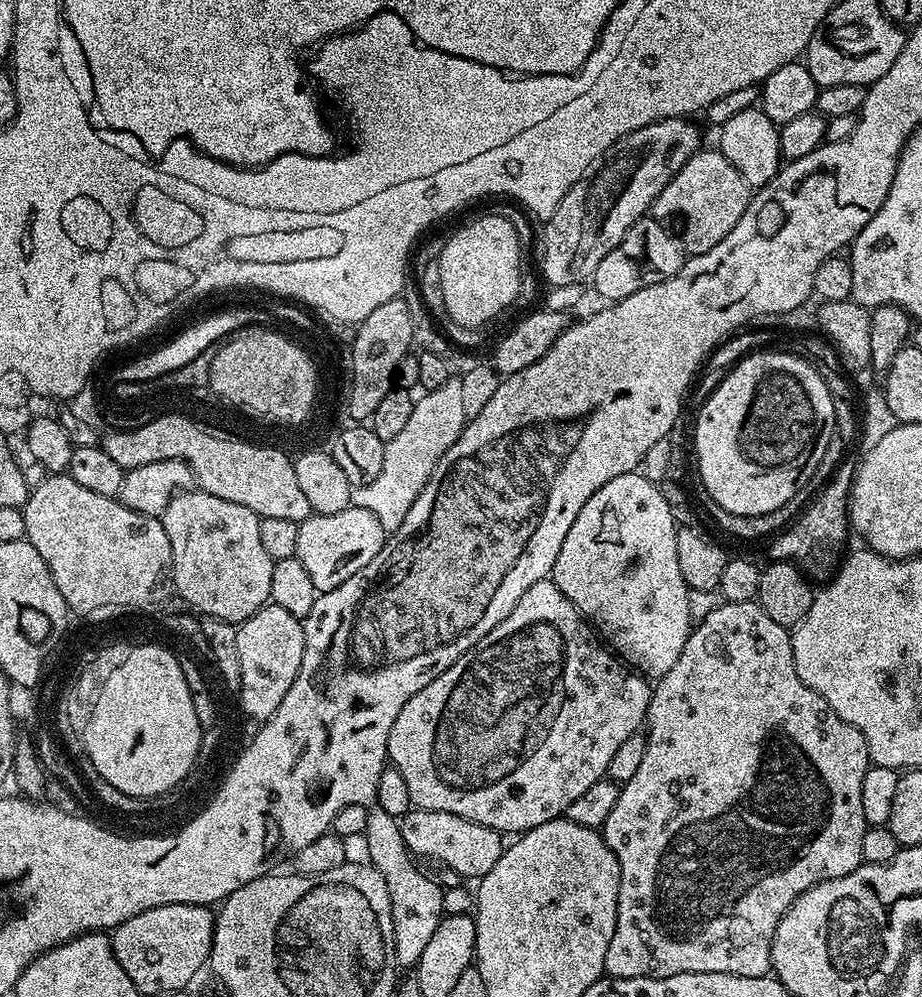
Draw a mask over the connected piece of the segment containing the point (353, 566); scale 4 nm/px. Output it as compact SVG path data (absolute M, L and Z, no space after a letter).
M348 507L346 510L338 510L338 514L311 515L300 523L298 530L298 546L295 557L306 566L306 574L310 574L317 593L329 592L346 578L358 574L382 550L386 542L386 533L382 522L370 514L370 510Z

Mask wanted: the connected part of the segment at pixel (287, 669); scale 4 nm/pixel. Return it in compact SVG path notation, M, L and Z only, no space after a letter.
M267 603L237 629L238 652L241 655L242 686L238 691L240 708L256 722L268 720L282 706L282 698L294 686L304 653L304 626L301 617Z

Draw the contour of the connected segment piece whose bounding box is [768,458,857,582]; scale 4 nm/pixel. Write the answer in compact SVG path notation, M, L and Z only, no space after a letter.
M843 459L837 465L835 472L831 473L831 481L815 498L814 504L809 509L807 507L788 529L778 532L771 539L772 544L768 550L771 561L780 560L794 564L813 581L824 582L833 575L839 565L846 536L850 534L848 498L851 496L857 463L848 459Z

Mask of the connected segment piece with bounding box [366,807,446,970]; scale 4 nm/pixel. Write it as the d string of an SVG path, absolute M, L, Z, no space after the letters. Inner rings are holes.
M373 807L368 814L368 855L373 868L384 876L388 892L392 896L394 918L394 948L396 962L401 969L415 969L422 958L422 950L430 943L434 930L438 930L446 913L443 908L445 889L426 873L420 872L417 861L404 844L400 820L386 814L381 808ZM416 863L416 864L415 864Z

